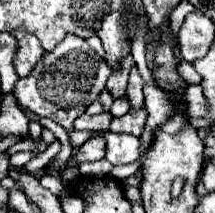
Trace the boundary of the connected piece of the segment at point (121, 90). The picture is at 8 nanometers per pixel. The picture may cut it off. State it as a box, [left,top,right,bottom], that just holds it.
[105,55,135,99]

